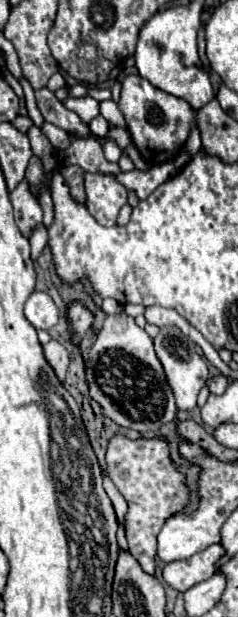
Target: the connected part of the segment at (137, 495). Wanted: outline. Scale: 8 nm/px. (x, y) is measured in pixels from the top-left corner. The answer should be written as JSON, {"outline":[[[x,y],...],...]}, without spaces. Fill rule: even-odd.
{"outline":[[[114,436],[106,452],[108,474],[120,494],[128,502],[126,514],[126,538],[130,554],[138,560],[144,572],[154,576],[154,558],[156,558],[156,536],[162,524],[182,510],[188,502],[188,490],[184,486],[184,476],[178,474],[176,466],[168,458],[168,446],[164,440],[128,440],[124,436]]]}

